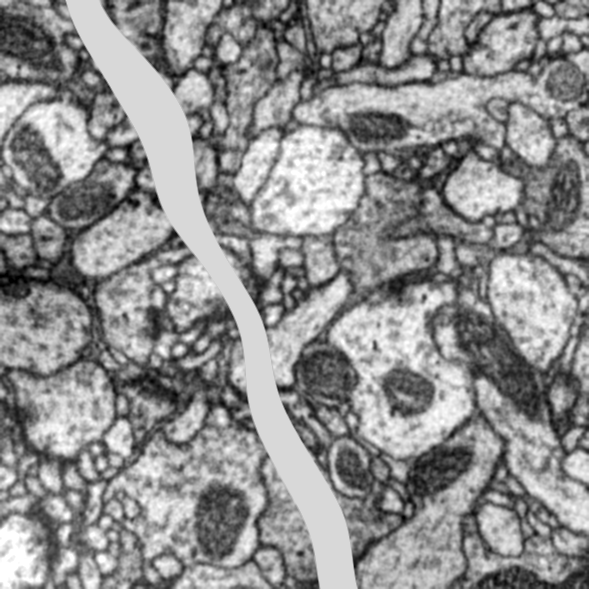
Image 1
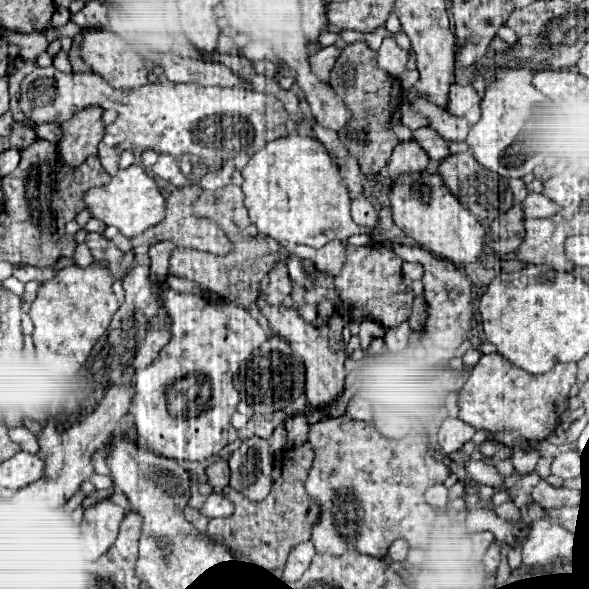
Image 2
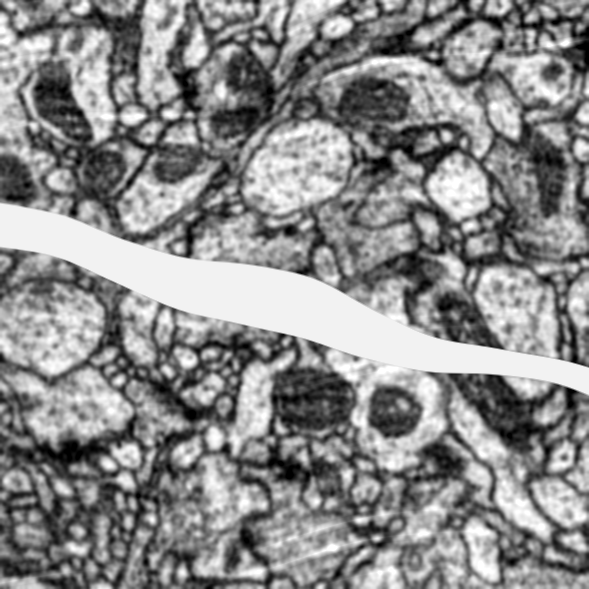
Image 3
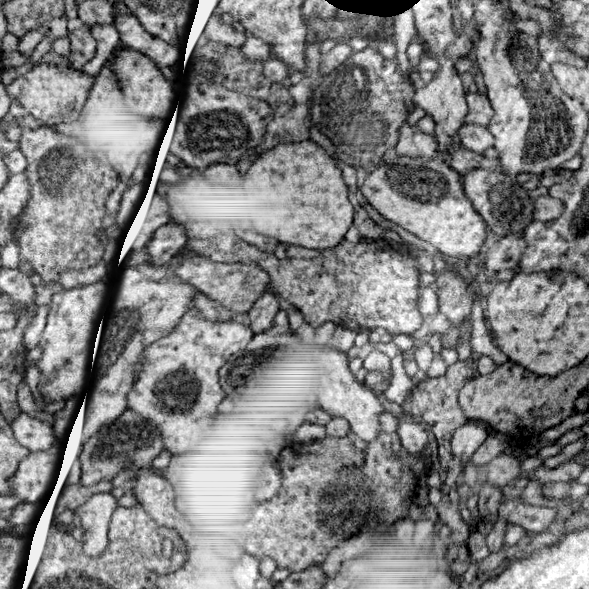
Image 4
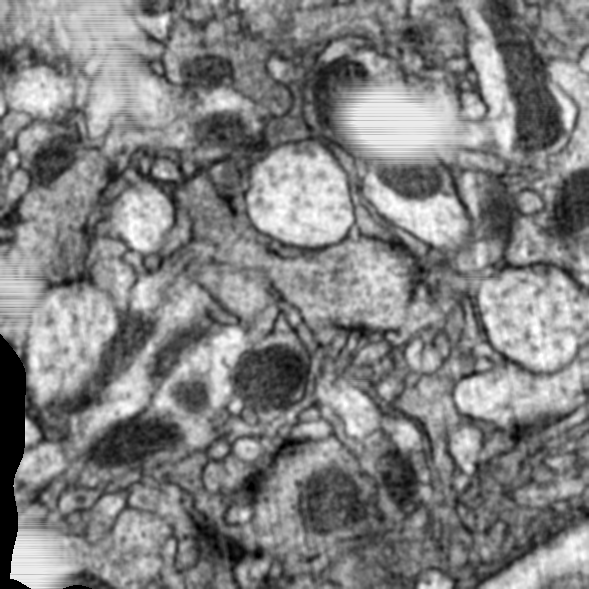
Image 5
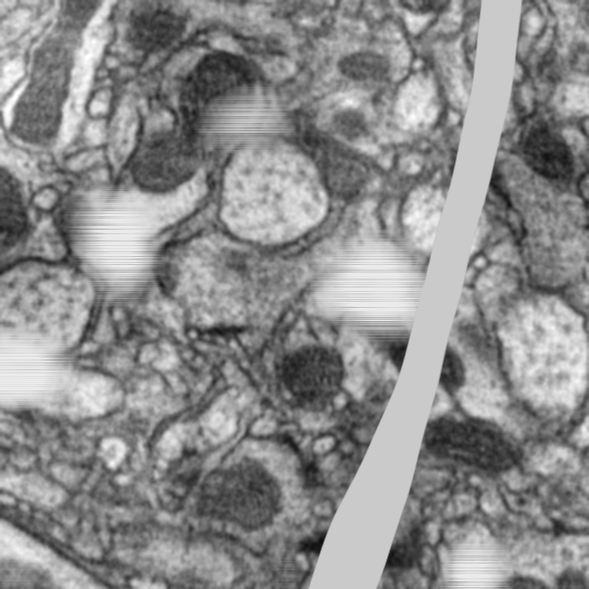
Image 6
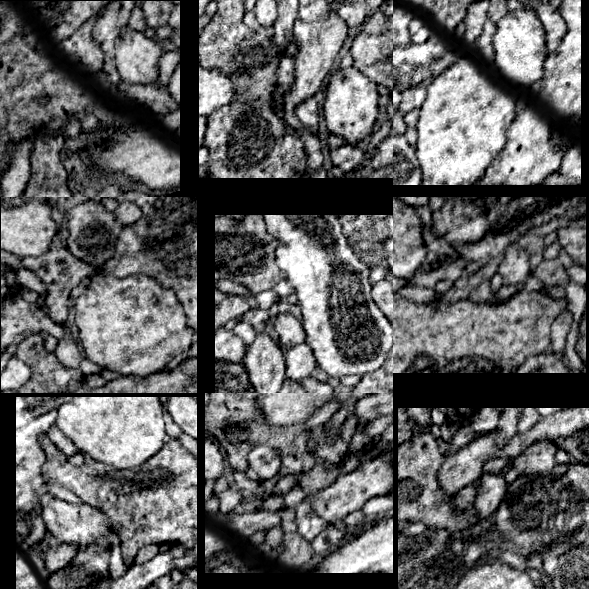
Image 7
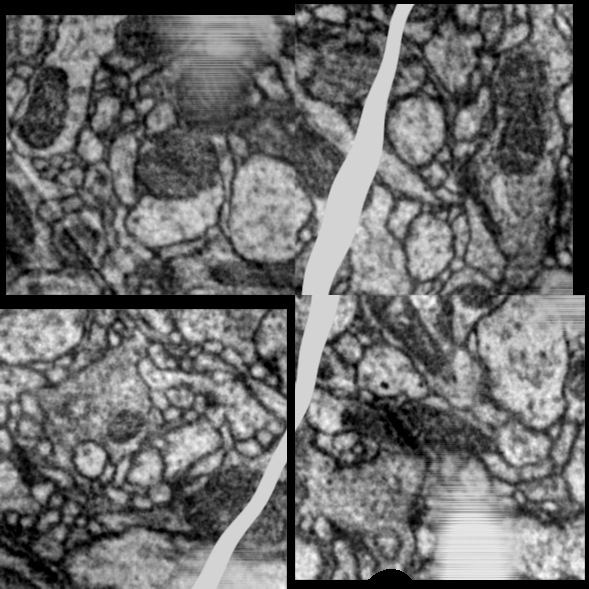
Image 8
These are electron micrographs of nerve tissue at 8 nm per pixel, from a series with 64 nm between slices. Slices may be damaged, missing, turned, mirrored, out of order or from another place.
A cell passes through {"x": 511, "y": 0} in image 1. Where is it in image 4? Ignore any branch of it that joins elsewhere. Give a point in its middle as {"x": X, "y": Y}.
{"x": 107, "y": 38}

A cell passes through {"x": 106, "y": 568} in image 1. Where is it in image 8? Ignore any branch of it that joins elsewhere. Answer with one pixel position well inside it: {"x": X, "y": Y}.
{"x": 50, "y": 545}

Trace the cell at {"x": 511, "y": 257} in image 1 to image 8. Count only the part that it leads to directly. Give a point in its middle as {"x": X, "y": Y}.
{"x": 523, "y": 342}

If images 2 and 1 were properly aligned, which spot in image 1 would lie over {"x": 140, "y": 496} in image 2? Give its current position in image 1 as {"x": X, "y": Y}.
{"x": 457, "y": 492}

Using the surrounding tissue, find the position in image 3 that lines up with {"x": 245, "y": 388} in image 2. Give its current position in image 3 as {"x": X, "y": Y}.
{"x": 339, "y": 406}

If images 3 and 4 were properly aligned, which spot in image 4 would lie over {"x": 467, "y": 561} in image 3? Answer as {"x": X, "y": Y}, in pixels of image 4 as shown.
{"x": 111, "y": 539}

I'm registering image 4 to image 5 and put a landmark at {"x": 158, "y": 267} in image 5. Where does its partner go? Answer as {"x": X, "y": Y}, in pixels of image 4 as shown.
{"x": 147, "y": 265}

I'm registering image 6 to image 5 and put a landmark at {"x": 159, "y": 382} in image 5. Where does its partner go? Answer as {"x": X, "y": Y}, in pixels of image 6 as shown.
{"x": 450, "y": 387}

